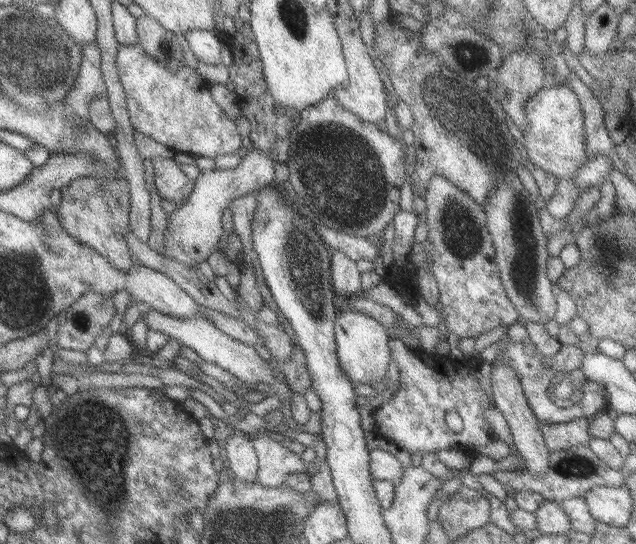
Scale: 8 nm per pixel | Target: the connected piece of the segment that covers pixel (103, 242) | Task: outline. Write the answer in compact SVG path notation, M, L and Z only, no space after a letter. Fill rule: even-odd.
M78 177L59 188L60 201L52 212L60 226L83 247L88 247L120 272L128 272L131 266L129 250L123 236L129 233L129 193L124 179L106 182L102 179Z

